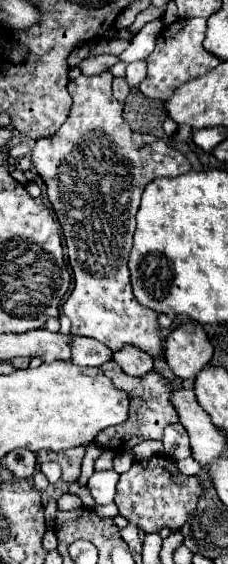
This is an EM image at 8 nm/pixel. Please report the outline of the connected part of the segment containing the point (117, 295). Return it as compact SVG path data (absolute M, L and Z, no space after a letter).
M108 71L94 77L78 77L68 83L68 93L72 97L72 109L62 129L48 139L36 141L30 159L48 187L48 199L54 213L62 225L62 235L68 249L68 263L74 271L74 291L66 299L62 311L72 321L72 335L92 337L104 343L112 351L120 351L126 345L134 345L150 357L164 355L164 339L160 335L158 313L142 307L130 285L128 255L132 249L132 233L136 227L136 211L140 207L140 197L148 181L154 177L176 177L190 171L190 161L174 151L162 139L150 134L134 133L122 117L124 103L116 101L112 95L112 75Z

